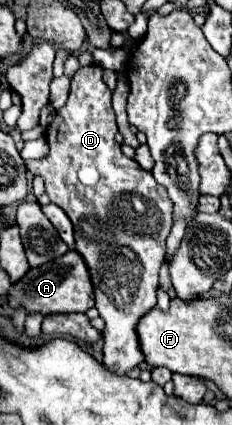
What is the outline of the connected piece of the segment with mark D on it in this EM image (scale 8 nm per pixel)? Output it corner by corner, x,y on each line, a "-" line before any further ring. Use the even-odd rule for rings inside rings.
97,64
79,68
71,78
67,104
57,110
53,122
45,130
45,138
51,148
49,154
41,160
25,160
25,166
29,174
43,178
47,196
53,204
65,210
75,226
75,250
89,264
91,280
95,286
95,308
105,320
103,364
115,374
125,374
145,360
139,344
137,324
157,304
157,274
165,260
165,238
173,226
173,202
169,200
165,188
155,182
151,172
143,170
139,164
135,164
135,160
121,152
121,144
115,142
115,134
115,112
111,108
111,90
103,82
103,68
-
107,260
115,262
115,268
105,268
103,264

